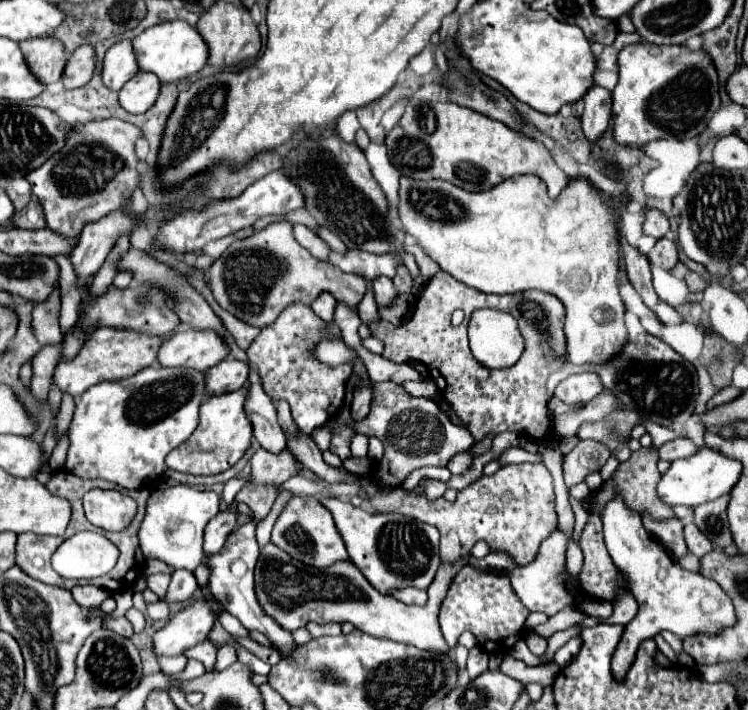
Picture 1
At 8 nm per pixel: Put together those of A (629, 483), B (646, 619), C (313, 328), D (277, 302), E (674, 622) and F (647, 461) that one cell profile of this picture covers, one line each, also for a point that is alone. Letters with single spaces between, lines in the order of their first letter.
A F
B E
C
D

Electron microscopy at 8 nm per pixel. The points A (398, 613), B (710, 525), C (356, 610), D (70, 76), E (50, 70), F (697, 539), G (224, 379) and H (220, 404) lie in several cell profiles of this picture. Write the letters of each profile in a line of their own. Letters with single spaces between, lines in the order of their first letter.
A C
B
D
E
F
G
H

